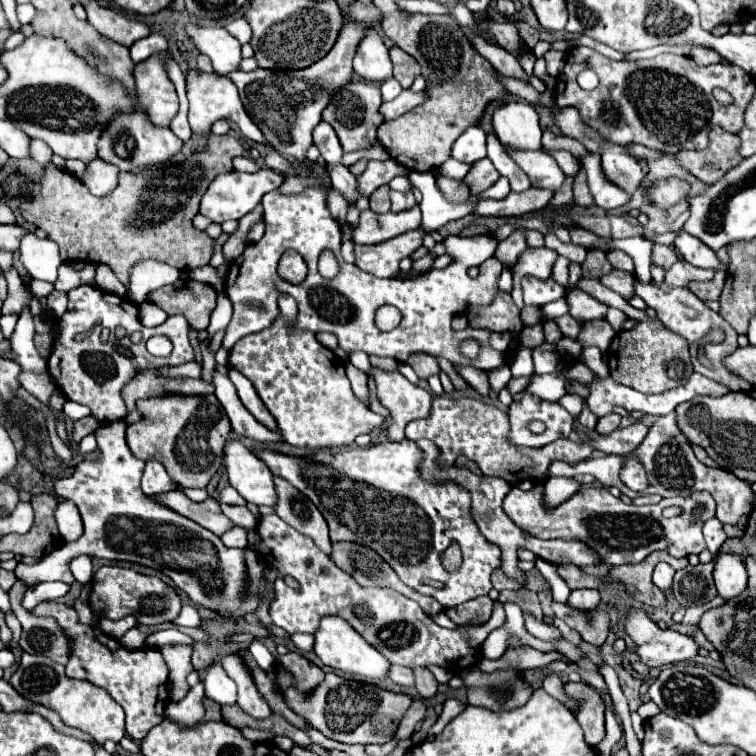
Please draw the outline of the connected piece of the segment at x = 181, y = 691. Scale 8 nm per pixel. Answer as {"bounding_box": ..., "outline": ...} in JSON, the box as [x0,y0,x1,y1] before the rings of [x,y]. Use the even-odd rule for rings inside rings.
{"bounding_box":[158,643,192,701],"outline":[[[168,643],[168,645],[162,645],[158,647],[158,651],[162,653],[168,669],[170,669],[170,679],[168,679],[168,685],[174,685],[170,687],[170,699],[172,701],[178,701],[178,699],[184,699],[184,695],[188,693],[188,683],[186,683],[186,675],[192,669],[192,663],[190,663],[190,657],[192,657],[192,645],[182,645],[182,643]]]}

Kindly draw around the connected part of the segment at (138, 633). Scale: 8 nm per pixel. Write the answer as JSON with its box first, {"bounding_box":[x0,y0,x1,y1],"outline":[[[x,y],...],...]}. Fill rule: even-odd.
{"bounding_box":[120,627,151,650],"outline":[[[134,627],[125,633],[120,639],[120,643],[122,646],[125,645],[127,649],[138,650],[147,646],[146,639],[151,634],[140,630],[138,627]]]}

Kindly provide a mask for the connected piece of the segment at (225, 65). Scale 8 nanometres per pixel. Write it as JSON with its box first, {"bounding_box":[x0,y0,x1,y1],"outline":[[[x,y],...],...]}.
{"bounding_box":[184,23,240,75],"outline":[[[186,23],[184,31],[194,47],[210,57],[212,67],[220,75],[228,75],[238,69],[240,63],[240,43],[224,27],[202,27],[196,23]]]}

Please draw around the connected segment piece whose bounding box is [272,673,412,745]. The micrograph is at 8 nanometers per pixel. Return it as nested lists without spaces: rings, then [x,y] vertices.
[[[272,673],[272,681],[280,687],[286,703],[304,717],[314,729],[324,733],[330,739],[336,739],[340,743],[388,743],[394,739],[398,723],[406,709],[412,703],[410,695],[394,693],[376,685],[360,683],[360,681],[348,681],[336,673],[326,673],[326,679],[312,691],[312,695],[304,697],[294,687],[294,681],[290,675]]]

